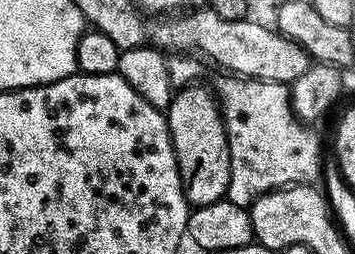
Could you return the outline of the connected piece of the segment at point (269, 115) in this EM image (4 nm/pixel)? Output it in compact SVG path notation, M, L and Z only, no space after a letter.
M221 77L215 98L221 109L229 146L229 189L227 198L248 208L261 195L280 187L309 185L323 171L321 143L289 106L289 87L284 83Z

